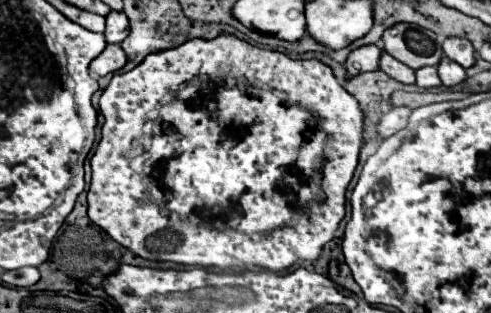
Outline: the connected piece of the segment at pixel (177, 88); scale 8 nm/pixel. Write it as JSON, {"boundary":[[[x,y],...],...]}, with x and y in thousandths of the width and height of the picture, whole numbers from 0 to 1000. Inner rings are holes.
{"boundary":[[[446,115],[438,128],[385,128],[385,134],[377,134],[360,153],[332,160],[332,166],[320,166],[320,173],[303,173],[267,230],[234,236],[226,268],[206,300],[202,345],[214,371],[214,396],[210,396],[206,454],[198,460],[193,492],[185,505],[189,575],[185,575],[185,601],[181,601],[181,696],[198,722],[206,722],[251,792],[259,792],[259,799],[267,799],[267,805],[275,805],[275,812],[283,812],[299,831],[316,831],[316,837],[356,837],[356,843],[405,850],[405,856],[434,850],[434,856],[446,856],[446,863],[499,863],[507,850],[527,850],[527,856],[568,869],[568,863],[593,856],[601,837],[646,831],[658,786],[678,767],[682,735],[703,690],[703,607],[707,607],[707,594],[719,569],[727,505],[731,505],[731,473],[735,473],[735,454],[739,454],[739,435],[735,435],[739,428],[739,358],[735,358],[727,319],[686,268],[670,211],[662,211],[646,192],[593,192],[572,166],[523,153],[523,147],[503,141],[503,134],[495,134],[479,115]],[[527,268],[540,268],[544,281],[527,275]],[[328,307],[336,307],[332,326],[344,319],[336,332],[332,364],[328,364],[340,409],[336,409],[336,428],[328,441],[324,435],[312,441],[308,511],[291,537],[291,556],[295,556],[299,575],[291,575],[291,562],[271,550],[267,511],[275,498],[293,492],[297,476],[289,463],[273,466],[271,447],[293,431],[291,396],[303,361],[310,358],[310,367],[318,367],[318,380],[324,377]],[[336,665],[344,665],[344,677],[360,677],[360,696],[352,703],[352,690]]]}

